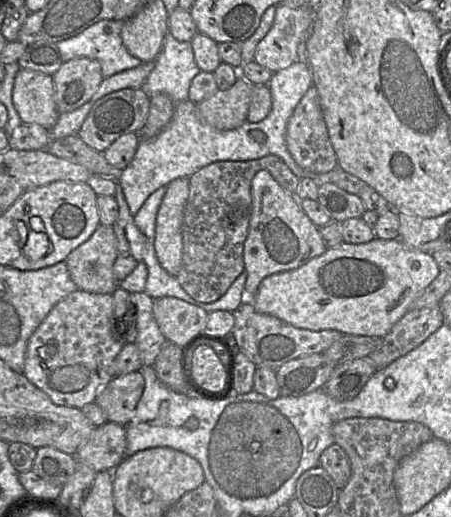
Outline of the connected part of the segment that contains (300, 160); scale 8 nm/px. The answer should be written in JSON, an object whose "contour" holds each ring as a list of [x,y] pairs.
{"contour":[[[312,85],[295,107],[288,120],[286,144],[294,161],[313,174],[325,174],[337,168],[337,158],[322,115],[317,89]]]}

